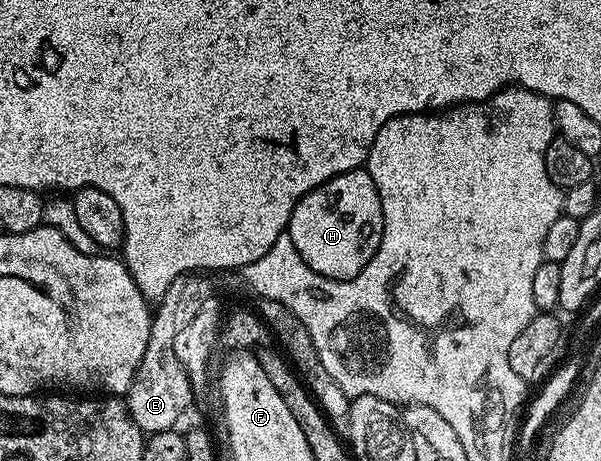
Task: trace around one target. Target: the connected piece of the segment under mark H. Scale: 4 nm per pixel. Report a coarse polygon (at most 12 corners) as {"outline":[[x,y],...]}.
{"outline":[[366,169],[296,202],[287,235],[328,279],[374,258],[384,218]]}

